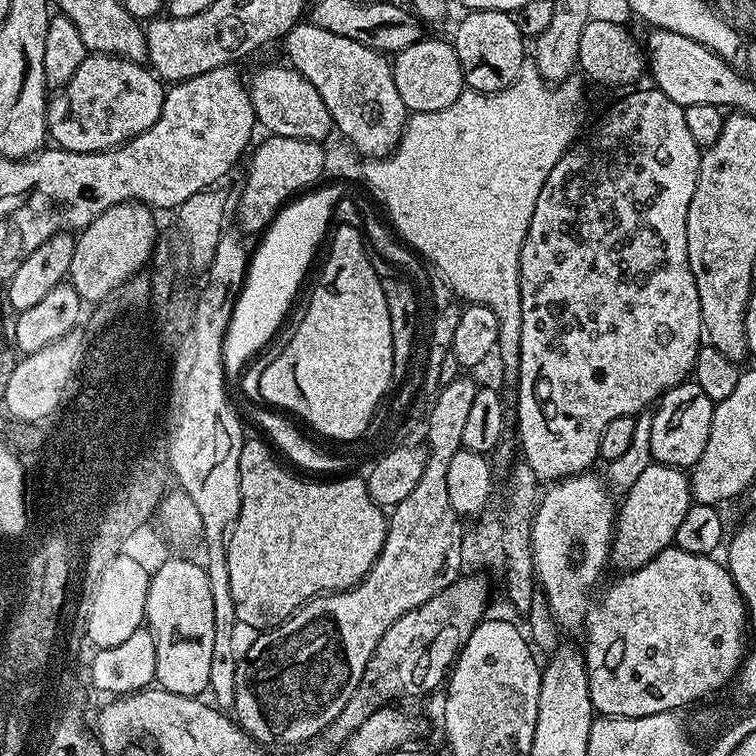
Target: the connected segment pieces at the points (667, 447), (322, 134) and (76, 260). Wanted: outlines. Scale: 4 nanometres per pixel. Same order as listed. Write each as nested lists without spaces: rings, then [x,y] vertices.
[[[685,382],[665,392],[651,413],[650,450],[655,463],[671,468],[691,469],[706,450],[706,438],[710,438],[710,422],[714,402],[706,398],[702,386]]]
[[[272,64],[269,68],[258,69],[252,77],[247,77],[246,87],[254,106],[257,125],[261,129],[265,128],[265,133],[274,136],[327,141],[327,136],[333,135],[334,125],[321,95],[299,70],[283,66]]]
[[[127,200],[110,206],[90,226],[79,229],[74,246],[74,258],[70,258],[67,279],[78,290],[81,301],[99,302],[121,287],[127,279],[143,269],[154,256],[156,244],[157,213],[138,200]]]

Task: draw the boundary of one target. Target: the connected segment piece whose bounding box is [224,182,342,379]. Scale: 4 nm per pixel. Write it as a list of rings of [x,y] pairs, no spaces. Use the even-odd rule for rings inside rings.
[[[336,182],[325,183],[325,188],[320,188],[321,186],[313,187],[311,190],[305,191],[303,194],[295,197],[291,202],[284,205],[276,214],[276,219],[268,225],[266,231],[259,237],[260,245],[254,248],[254,251],[250,256],[250,263],[248,265],[248,277],[244,279],[244,289],[240,291],[240,296],[236,299],[236,305],[234,306],[234,314],[230,318],[230,326],[228,327],[228,332],[224,335],[224,368],[227,379],[233,377],[243,377],[244,370],[248,366],[249,360],[256,355],[260,349],[267,346],[269,340],[272,339],[272,335],[278,330],[278,326],[282,322],[282,318],[286,314],[286,310],[290,306],[290,302],[295,298],[296,292],[305,283],[304,275],[308,272],[308,267],[312,264],[312,255],[316,252],[316,247],[320,244],[320,239],[327,237],[330,232],[330,225],[333,223],[333,212],[335,210],[336,203],[342,197],[342,191],[340,191],[341,185]]]

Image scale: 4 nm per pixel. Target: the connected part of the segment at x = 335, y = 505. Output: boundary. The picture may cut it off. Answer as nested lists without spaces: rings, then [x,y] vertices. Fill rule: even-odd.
[[[245,439],[240,455],[240,489],[242,490],[242,506],[238,514],[238,522],[234,526],[232,535],[228,537],[228,565],[230,566],[230,598],[234,598],[234,610],[236,619],[241,625],[255,630],[267,630],[276,628],[283,620],[287,620],[292,613],[298,611],[307,604],[313,596],[327,594],[329,592],[343,592],[345,588],[352,588],[374,566],[382,546],[386,542],[388,533],[388,521],[385,509],[370,498],[367,479],[356,476],[341,475],[339,478],[308,478],[303,480],[295,471],[287,472],[278,461],[272,457],[273,449],[263,439]]]

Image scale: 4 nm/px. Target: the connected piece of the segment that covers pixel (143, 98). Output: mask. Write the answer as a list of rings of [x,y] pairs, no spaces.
[[[89,54],[82,66],[74,70],[70,82],[49,99],[48,135],[67,152],[105,152],[108,148],[116,148],[150,130],[150,126],[160,120],[165,91],[165,81],[143,63],[124,60],[120,56]]]

